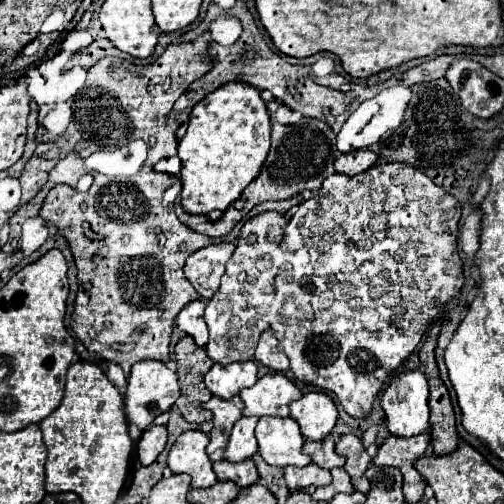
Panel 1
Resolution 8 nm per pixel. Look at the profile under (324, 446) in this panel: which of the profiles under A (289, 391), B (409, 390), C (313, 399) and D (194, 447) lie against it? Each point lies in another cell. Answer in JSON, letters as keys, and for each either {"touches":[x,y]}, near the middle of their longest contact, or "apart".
{"A":"apart","B":"apart","C":{"touches":[319,439]},"D":"apart"}

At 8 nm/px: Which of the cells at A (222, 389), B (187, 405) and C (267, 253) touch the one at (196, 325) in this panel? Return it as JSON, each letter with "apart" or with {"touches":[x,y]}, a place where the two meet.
{"A":"apart","B":{"touches":[194,341]},"C":{"touches":[206,324]}}

